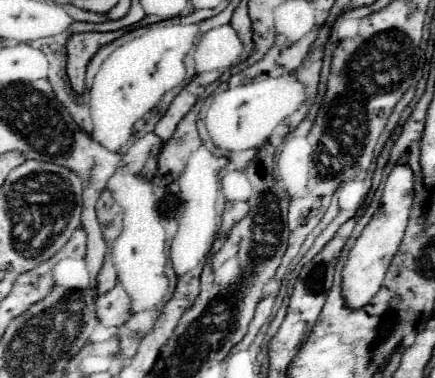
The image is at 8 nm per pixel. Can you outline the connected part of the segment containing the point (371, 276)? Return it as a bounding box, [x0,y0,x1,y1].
[342,153,414,309]

